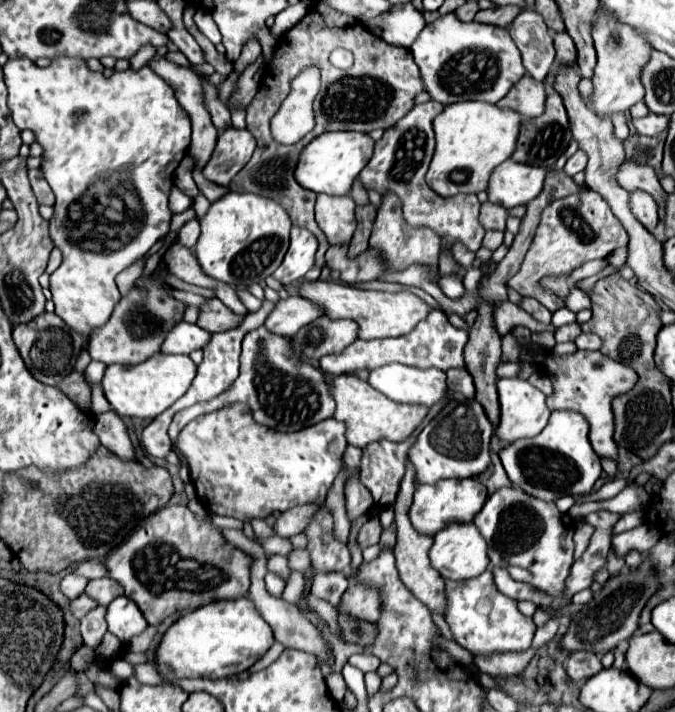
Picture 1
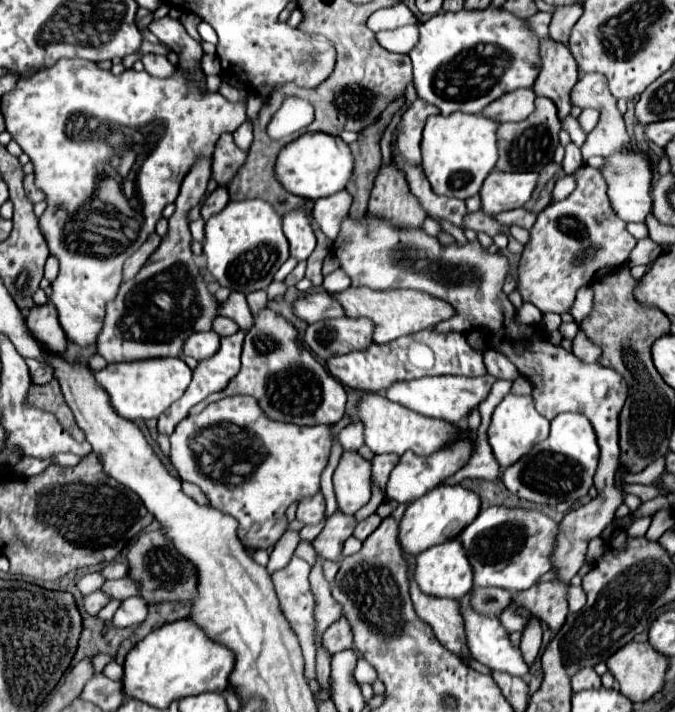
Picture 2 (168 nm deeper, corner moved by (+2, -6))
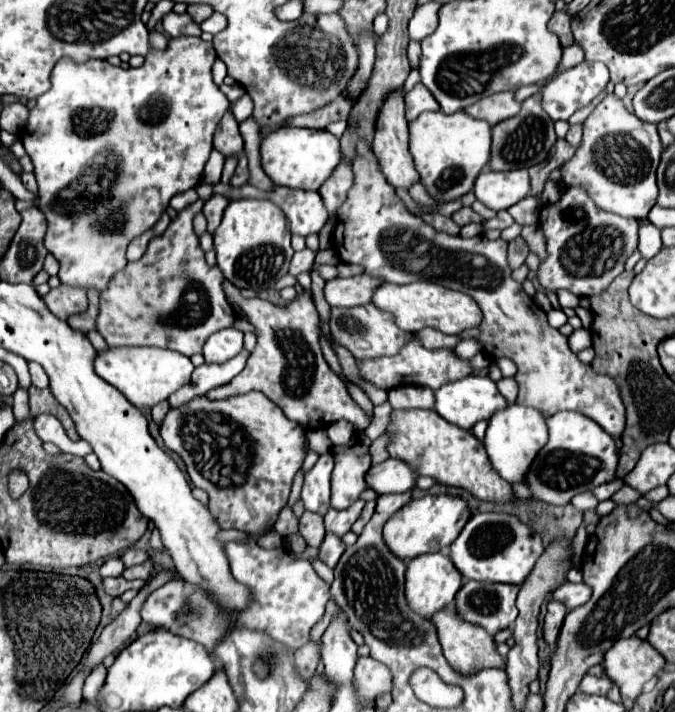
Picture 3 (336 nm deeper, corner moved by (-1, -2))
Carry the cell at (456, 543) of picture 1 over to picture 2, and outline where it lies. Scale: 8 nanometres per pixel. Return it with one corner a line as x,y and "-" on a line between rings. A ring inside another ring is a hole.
455,539
449,543
435,545
435,547
423,551
421,555
417,555
413,581
417,583
421,593
431,595
431,597
449,597
449,599
459,601
463,595
467,595
473,587
473,571
469,567
469,559
467,559
461,543

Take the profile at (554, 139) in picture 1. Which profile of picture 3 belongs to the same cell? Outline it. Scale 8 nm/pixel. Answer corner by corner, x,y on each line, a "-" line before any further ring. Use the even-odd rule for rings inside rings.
536,93
522,101
522,109
516,117
500,121
492,127
492,171
510,171
510,169
528,169
536,163
542,163
548,157
548,151
556,143
554,121
542,109
542,95

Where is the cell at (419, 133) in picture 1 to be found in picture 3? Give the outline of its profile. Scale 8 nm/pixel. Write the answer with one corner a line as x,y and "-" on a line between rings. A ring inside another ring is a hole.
416,85
408,95
406,95
406,121
410,123
416,119
422,111
438,111
440,105
432,97
432,93
424,85

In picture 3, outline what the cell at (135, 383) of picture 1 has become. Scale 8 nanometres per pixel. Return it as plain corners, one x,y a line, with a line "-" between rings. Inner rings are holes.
110,347
106,353
96,355
94,361
96,375
114,385
132,405
138,409
154,407
160,401
166,401
172,393
176,393
184,383
188,383
194,365
186,355
180,355
172,349
156,349
156,347

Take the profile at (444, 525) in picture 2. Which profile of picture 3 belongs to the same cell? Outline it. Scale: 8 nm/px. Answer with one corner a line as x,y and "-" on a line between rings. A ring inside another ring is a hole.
424,495
420,499
412,499
408,505
404,505
396,515
388,519
384,525
384,541
392,549
394,555
400,559
412,559
424,553
436,553
444,551
452,545
452,541
460,535
464,523
470,519
470,507
466,499
458,495

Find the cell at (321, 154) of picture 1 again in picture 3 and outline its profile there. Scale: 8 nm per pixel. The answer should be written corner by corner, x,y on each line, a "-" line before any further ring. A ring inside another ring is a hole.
282,127
274,131
260,145
262,167
274,185
284,185
290,189
308,189
318,191
322,183
336,171
336,165
342,161
342,147
338,137
328,131
318,129
298,129
298,127

